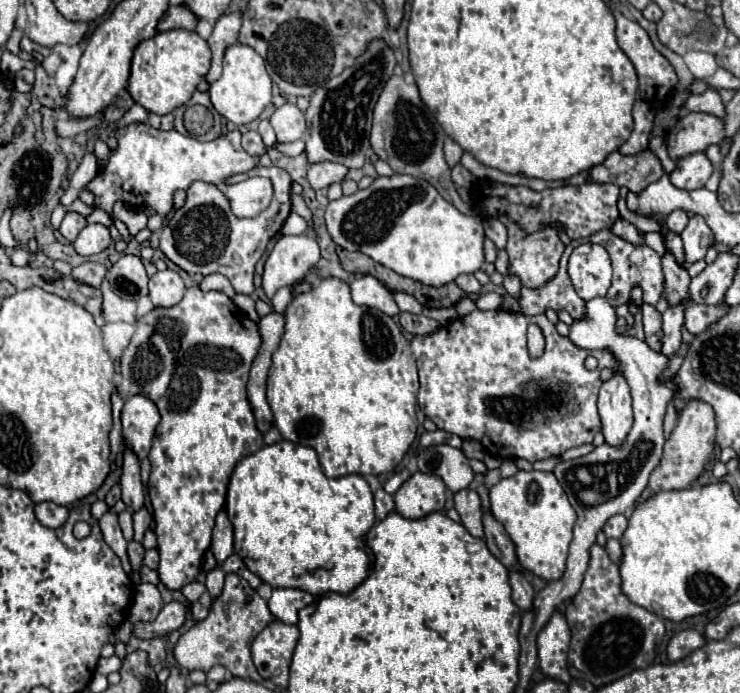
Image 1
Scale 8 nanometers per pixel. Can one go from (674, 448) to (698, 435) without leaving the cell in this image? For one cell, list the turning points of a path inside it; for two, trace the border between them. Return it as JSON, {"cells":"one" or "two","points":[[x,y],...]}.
{"cells":"one","points":[[686,439]]}

